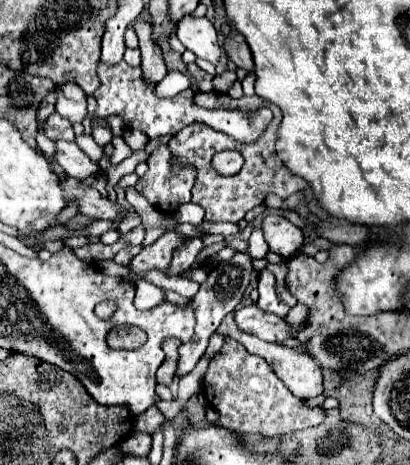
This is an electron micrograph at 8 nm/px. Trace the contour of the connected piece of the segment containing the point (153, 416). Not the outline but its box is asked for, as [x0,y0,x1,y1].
[135,407,165,433]

